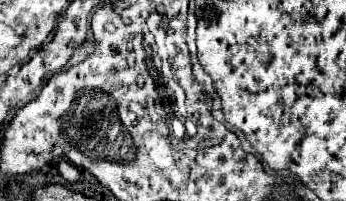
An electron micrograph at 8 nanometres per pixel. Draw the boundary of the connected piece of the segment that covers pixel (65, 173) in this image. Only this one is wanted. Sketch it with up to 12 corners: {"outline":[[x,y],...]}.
{"outline":[[67,159],[59,161],[58,171],[65,181],[75,183],[79,169]]}

